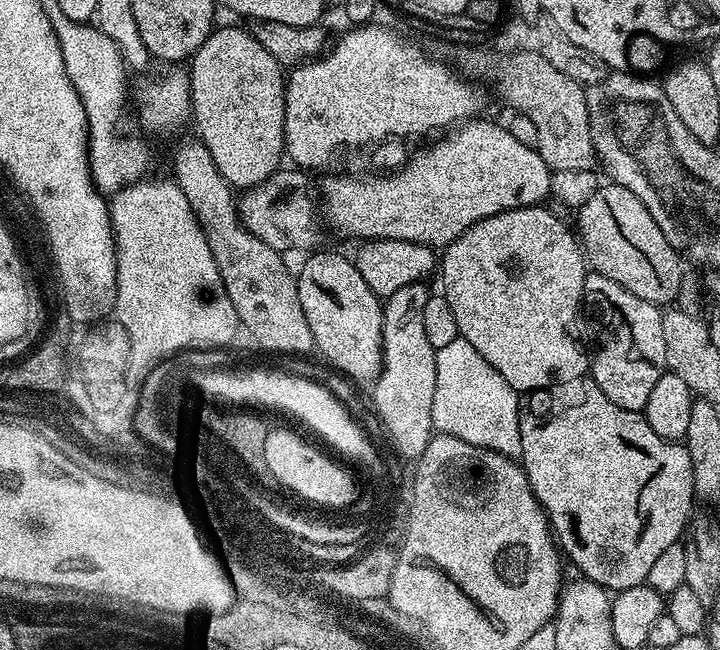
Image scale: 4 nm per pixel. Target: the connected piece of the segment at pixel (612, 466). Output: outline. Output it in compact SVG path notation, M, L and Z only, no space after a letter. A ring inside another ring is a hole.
M591 378L552 384L527 393L520 413L520 437L523 470L548 515L557 545L567 559L572 559L573 566L580 571L577 573L613 593L645 583L654 562L685 535L693 515L694 466L687 447L654 434L641 413L614 406Z

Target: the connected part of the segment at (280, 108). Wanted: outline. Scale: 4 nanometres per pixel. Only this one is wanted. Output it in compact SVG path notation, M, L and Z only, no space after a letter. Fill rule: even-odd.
M213 27L211 34L206 38L206 42L202 42L202 46L198 46L198 50L190 57L190 65L187 69L190 78L190 98L192 99L192 110L190 113L191 123L196 123L195 135L206 146L206 150L210 150L210 158L214 158L214 166L218 166L218 170L222 174L222 178L227 184L232 185L236 190L247 190L258 186L266 178L270 178L281 167L282 157L285 155L284 147L284 86L286 83L286 72L282 65L276 61L272 55L254 38L251 31L245 28L220 28Z

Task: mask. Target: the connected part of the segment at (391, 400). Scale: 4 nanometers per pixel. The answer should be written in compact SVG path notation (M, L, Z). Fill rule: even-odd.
M427 283L402 286L383 301L382 346L384 365L372 388L372 404L392 439L392 444L404 456L419 458L434 435L434 382L436 381L436 348L430 346L422 323L422 313L430 295Z

